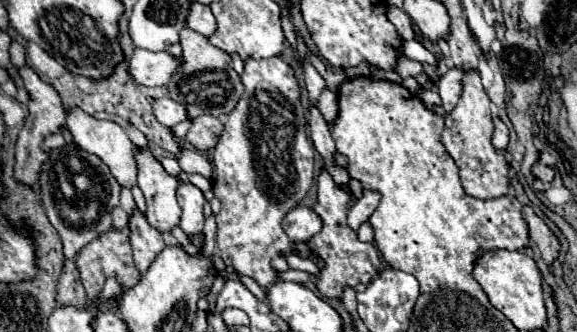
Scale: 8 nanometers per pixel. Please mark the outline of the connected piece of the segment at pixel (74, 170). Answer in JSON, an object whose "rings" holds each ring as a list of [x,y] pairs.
{"rings":[[[69,145],[51,151],[49,161],[43,165],[39,183],[41,183],[41,199],[45,213],[51,225],[59,231],[67,257],[57,287],[57,303],[59,307],[67,305],[83,307],[83,303],[87,303],[87,295],[79,281],[79,273],[75,269],[75,253],[91,239],[95,239],[99,233],[111,227],[109,213],[115,205],[119,205],[121,185],[115,181],[115,177],[109,173],[109,167],[97,155],[91,155],[79,147],[69,147]]]}

